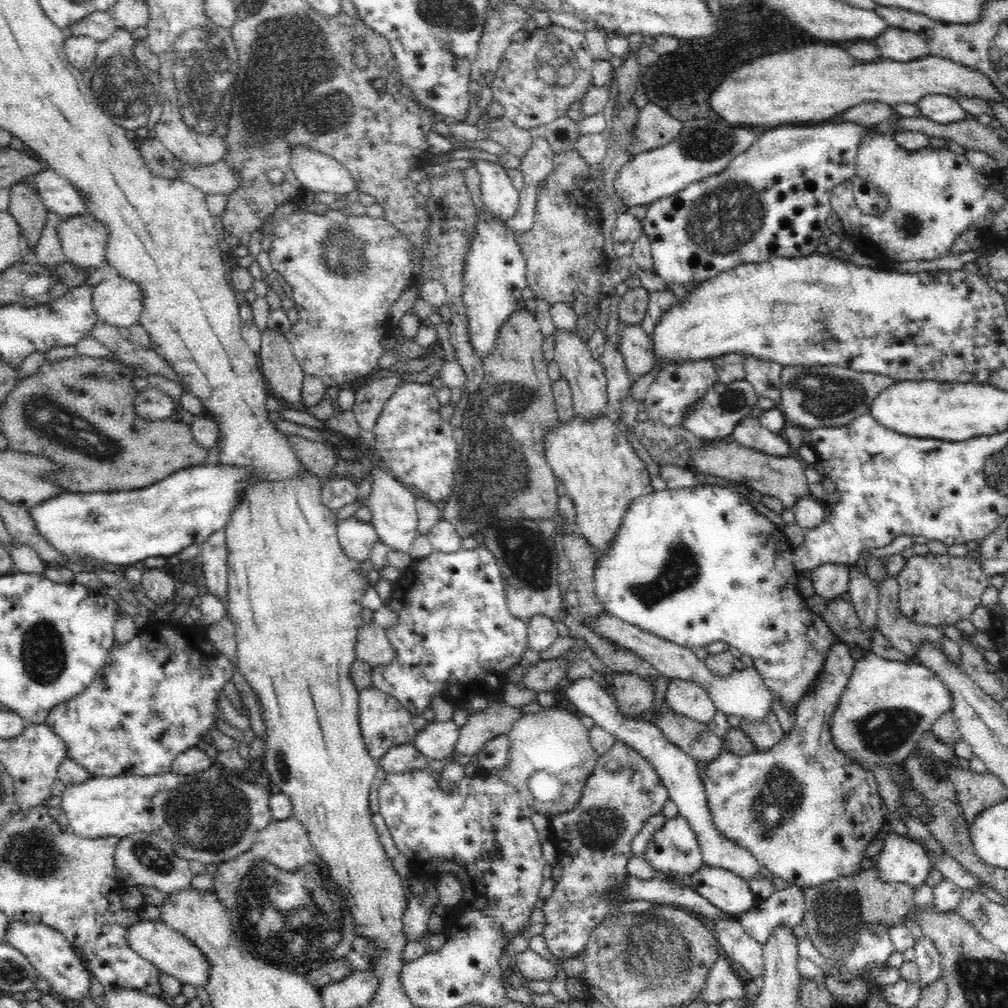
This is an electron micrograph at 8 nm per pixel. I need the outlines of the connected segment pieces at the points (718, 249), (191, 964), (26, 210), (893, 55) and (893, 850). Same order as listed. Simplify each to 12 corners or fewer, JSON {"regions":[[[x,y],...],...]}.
{"regions":[[[900,118],[770,128],[652,202],[655,274],[817,253],[860,142]],[[160,920],[126,931],[126,942],[161,973],[197,989],[207,956]],[[28,175],[9,188],[8,212],[30,255],[48,216]],[[888,27],[872,42],[898,62],[930,55],[915,32]],[[886,837],[880,880],[924,885],[934,868],[920,841]]]}

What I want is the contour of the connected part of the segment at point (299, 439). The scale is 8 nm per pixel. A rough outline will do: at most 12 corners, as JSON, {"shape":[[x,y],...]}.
{"shape":[[300,435],[288,440],[298,460],[320,478],[336,464],[336,452]]}

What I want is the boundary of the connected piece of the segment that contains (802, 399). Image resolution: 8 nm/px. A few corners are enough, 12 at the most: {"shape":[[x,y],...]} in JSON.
{"shape":[[834,365],[783,366],[787,426],[842,426],[894,380]]}

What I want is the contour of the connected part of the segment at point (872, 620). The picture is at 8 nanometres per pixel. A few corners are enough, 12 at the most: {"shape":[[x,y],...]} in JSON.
{"shape":[[854,563],[847,593],[867,628],[877,627],[879,585]]}

